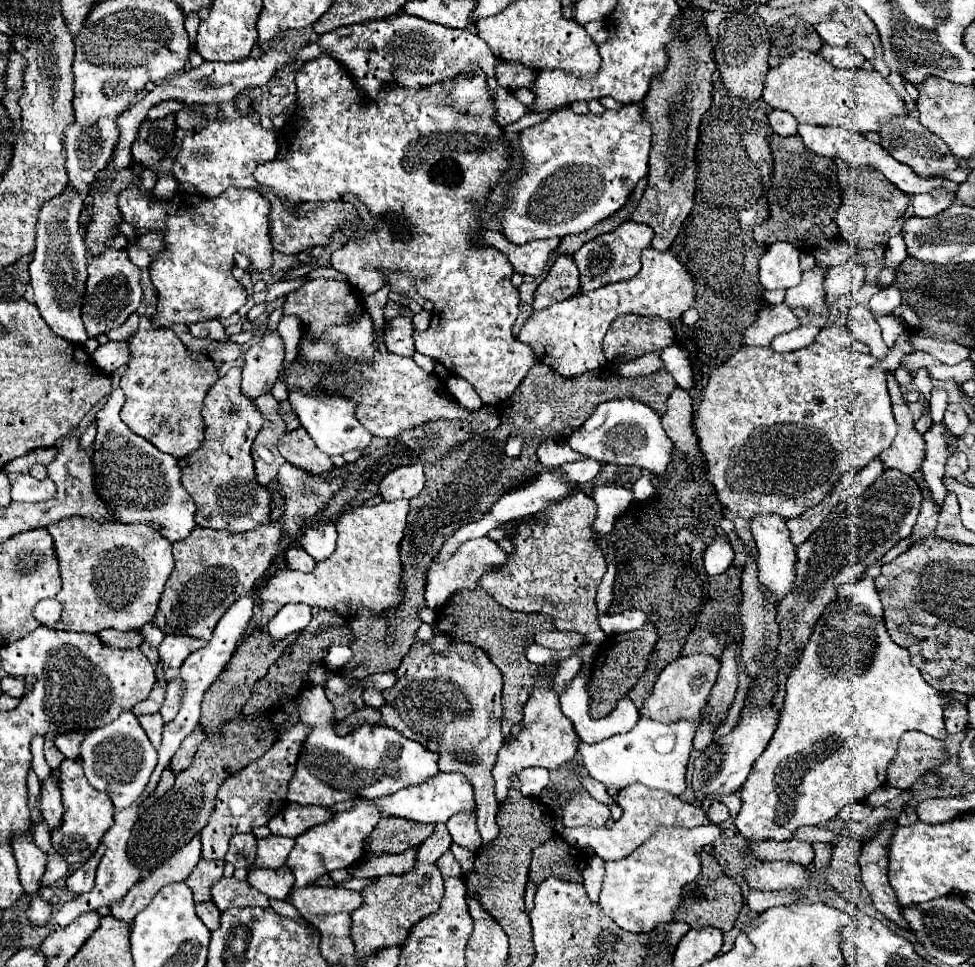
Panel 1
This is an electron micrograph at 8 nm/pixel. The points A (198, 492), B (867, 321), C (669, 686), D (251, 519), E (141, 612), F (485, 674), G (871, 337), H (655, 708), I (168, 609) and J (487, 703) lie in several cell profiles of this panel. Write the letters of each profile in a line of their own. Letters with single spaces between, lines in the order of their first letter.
A D
B G
C H
E
F J
I

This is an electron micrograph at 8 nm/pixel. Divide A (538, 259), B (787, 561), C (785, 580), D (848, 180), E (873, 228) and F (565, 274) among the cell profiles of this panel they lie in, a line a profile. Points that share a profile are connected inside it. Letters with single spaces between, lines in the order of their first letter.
A
B C
D E
F

